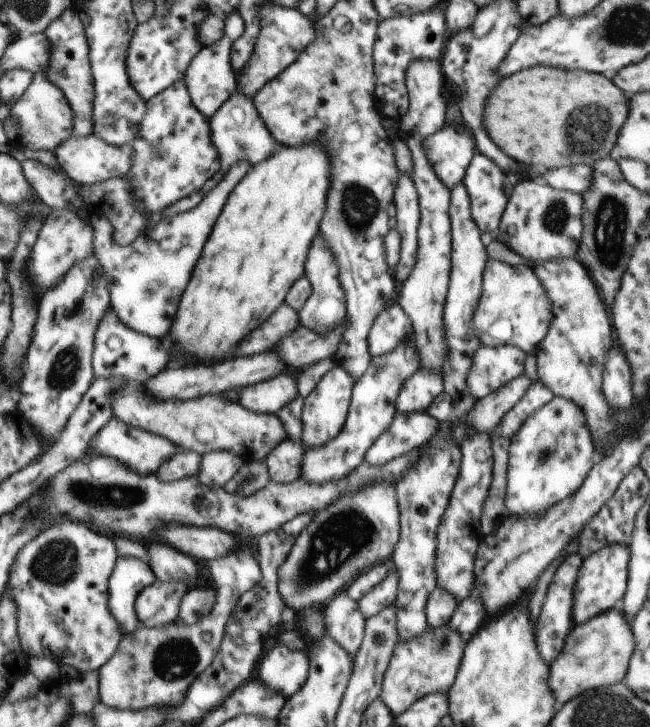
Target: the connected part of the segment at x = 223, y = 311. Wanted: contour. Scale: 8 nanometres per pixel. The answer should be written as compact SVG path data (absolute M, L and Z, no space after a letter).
M279 144L275 152L270 160L251 166L252 172L245 174L232 190L192 271L192 280L184 289L176 320L169 330L172 342L180 354L184 352L184 356L192 354L206 364L234 356L238 342L274 314L274 310L284 302L288 290L305 274L307 252L319 233L326 210L330 160L326 158L324 148L314 144L298 150Z

